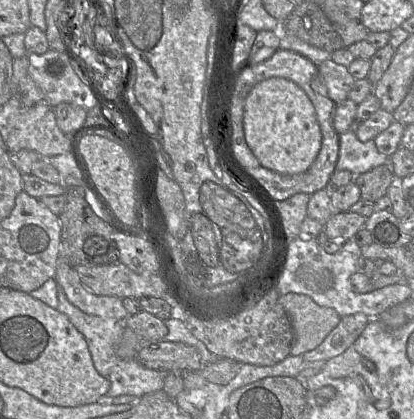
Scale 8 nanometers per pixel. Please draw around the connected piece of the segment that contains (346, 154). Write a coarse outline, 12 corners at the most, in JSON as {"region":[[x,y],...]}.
{"region":[[354,130],[339,135],[334,172],[355,176],[391,158],[378,152],[374,140],[361,142]]}

